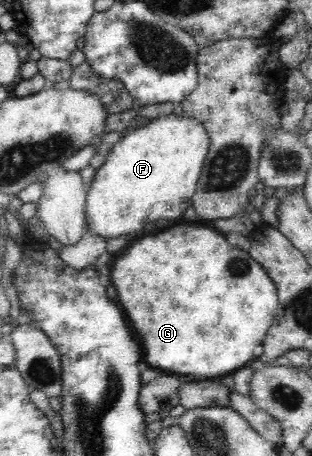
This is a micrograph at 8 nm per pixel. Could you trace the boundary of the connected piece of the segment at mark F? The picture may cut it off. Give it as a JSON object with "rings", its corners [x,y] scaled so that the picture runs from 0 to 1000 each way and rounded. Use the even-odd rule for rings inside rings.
{"rings":[[[580,243],[484,261],[471,272],[442,270],[397,289],[365,329],[349,333],[324,368],[279,408],[272,434],[276,496],[285,511],[317,515],[337,526],[365,518],[407,515],[420,526],[458,518],[465,493],[481,487],[583,482],[596,465],[599,441],[615,434],[644,386],[651,355],[673,329],[673,292],[644,261],[596,252]]]}

